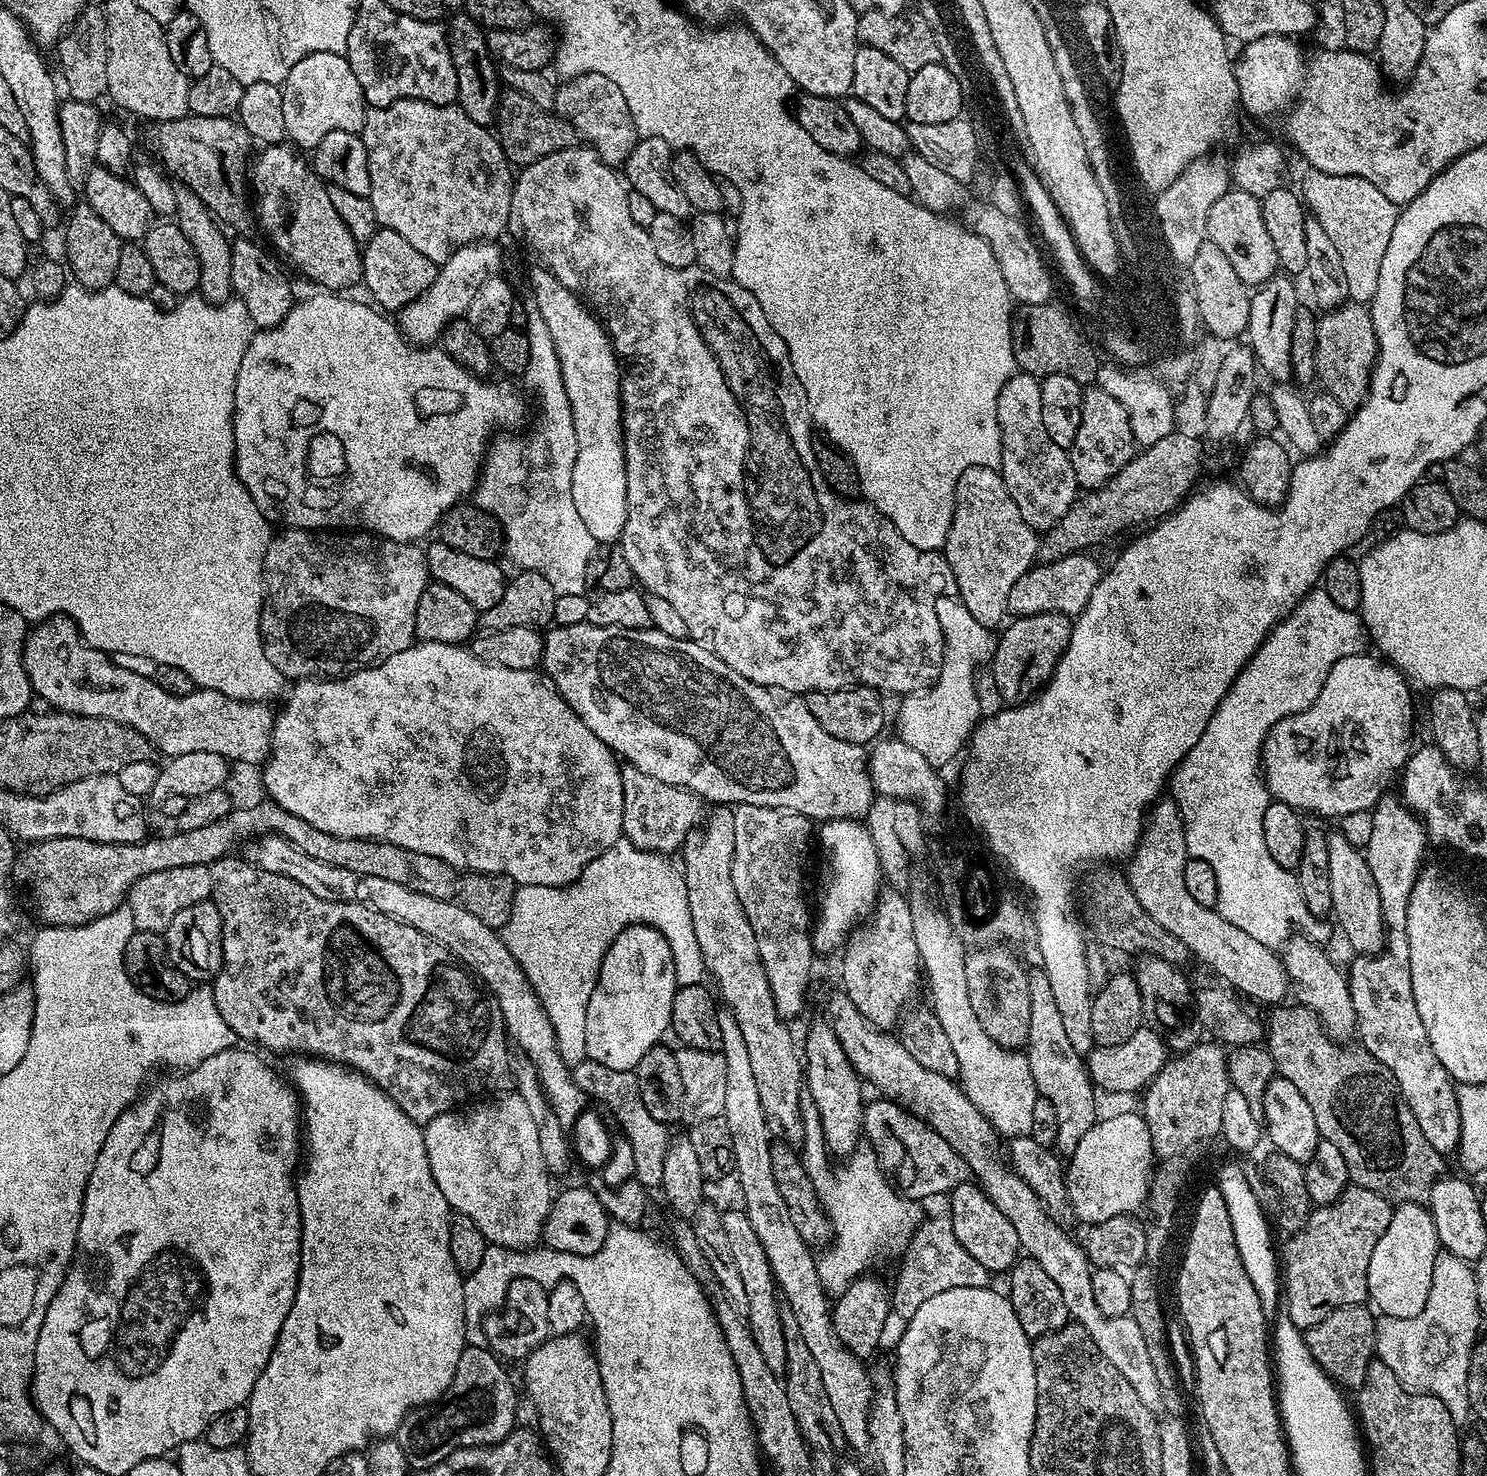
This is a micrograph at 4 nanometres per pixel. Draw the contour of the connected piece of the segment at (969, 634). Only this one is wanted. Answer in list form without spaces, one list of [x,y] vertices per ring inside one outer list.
[[[945,594],[939,597],[935,602],[935,613],[938,615],[939,625],[943,628],[944,638],[944,656],[942,670],[939,671],[939,677],[935,683],[924,692],[915,692],[905,695],[898,708],[896,716],[896,732],[897,737],[906,742],[908,746],[917,750],[918,754],[922,755],[932,768],[937,770],[944,769],[950,760],[957,756],[958,752],[962,752],[972,729],[981,717],[979,700],[978,700],[978,685],[976,686],[976,668],[978,662],[984,663],[991,657],[991,652],[994,647],[993,633],[980,622],[975,621],[973,614],[967,610],[964,603],[957,597],[950,597],[950,594]]]

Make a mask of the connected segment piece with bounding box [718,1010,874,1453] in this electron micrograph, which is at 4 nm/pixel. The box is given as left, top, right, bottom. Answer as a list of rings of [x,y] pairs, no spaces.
[[[720,1011],[718,1030],[722,1030],[720,1051],[726,1058],[726,1106],[723,1116],[726,1126],[730,1126],[730,1139],[734,1141],[734,1180],[740,1183],[740,1196],[744,1199],[742,1210],[750,1218],[750,1226],[754,1226],[754,1234],[758,1234],[762,1250],[766,1250],[766,1262],[770,1262],[777,1289],[790,1310],[794,1310],[794,1318],[806,1338],[808,1349],[818,1362],[818,1370],[822,1370],[822,1382],[826,1386],[830,1406],[834,1406],[834,1415],[842,1426],[847,1447],[867,1453],[872,1443],[868,1415],[872,1413],[873,1373],[864,1369],[865,1361],[858,1359],[832,1329],[830,1296],[818,1278],[817,1257],[802,1234],[798,1234],[794,1218],[790,1218],[790,1210],[786,1210],[782,1190],[778,1190],[772,1148],[768,1145],[770,1133],[762,1114],[761,1099],[758,1098],[758,1084],[754,1082],[754,1070],[750,1067],[750,1054],[746,1051],[742,1030],[738,1030],[738,1022],[731,1012]]]

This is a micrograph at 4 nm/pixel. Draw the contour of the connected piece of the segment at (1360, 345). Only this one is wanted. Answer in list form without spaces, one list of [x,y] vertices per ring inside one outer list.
[[[1345,302],[1338,308],[1325,311],[1317,319],[1316,378],[1319,387],[1334,394],[1345,410],[1355,410],[1364,403],[1375,366],[1376,335],[1372,313],[1363,303]]]

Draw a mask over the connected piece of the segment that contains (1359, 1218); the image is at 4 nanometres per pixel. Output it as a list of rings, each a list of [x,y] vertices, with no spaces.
[[[1350,1186],[1332,1204],[1313,1207],[1308,1216],[1306,1226],[1302,1230],[1291,1233],[1282,1244],[1282,1292],[1286,1297],[1286,1315],[1298,1329],[1318,1326],[1326,1314],[1338,1310],[1342,1306],[1364,1304],[1369,1299],[1367,1290],[1367,1270],[1374,1246],[1385,1234],[1390,1225],[1393,1205],[1386,1198],[1374,1194],[1374,1190]]]

